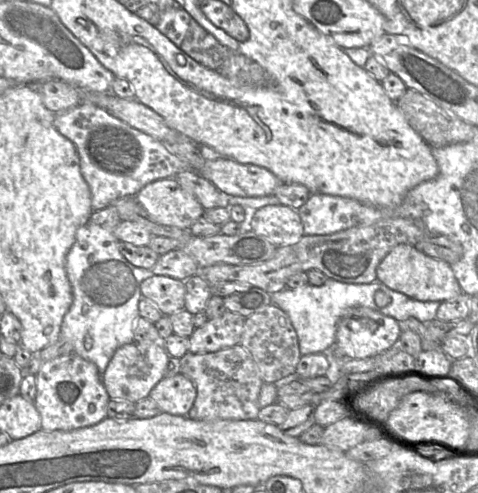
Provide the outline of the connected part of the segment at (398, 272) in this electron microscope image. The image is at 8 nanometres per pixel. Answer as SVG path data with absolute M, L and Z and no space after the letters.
M410 244L395 246L379 263L376 272L377 279L385 286L415 300L444 302L462 294L449 263L430 257Z

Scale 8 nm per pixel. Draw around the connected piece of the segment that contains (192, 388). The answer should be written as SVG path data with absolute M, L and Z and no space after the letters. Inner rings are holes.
M177 374L164 377L151 390L149 397L155 401L162 413L186 416L196 400L197 388L191 379Z

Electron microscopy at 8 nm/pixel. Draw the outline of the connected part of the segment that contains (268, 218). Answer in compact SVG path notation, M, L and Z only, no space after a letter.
M282 204L258 209L248 228L276 247L295 244L304 236L303 224L297 210Z

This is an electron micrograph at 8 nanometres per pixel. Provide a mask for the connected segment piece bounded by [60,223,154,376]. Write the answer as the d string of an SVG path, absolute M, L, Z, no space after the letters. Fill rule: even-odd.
M91 223L77 230L76 240L66 257L66 272L72 286L73 303L63 318L60 337L73 345L75 354L93 362L102 376L116 350L134 342L134 325L140 317L141 283L154 276L154 273L151 269L136 267L125 259L113 230Z

